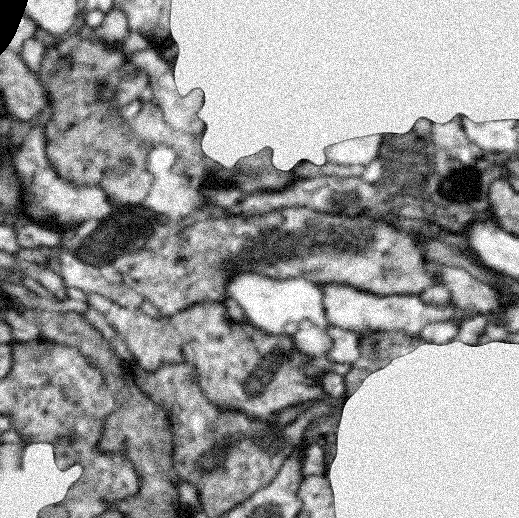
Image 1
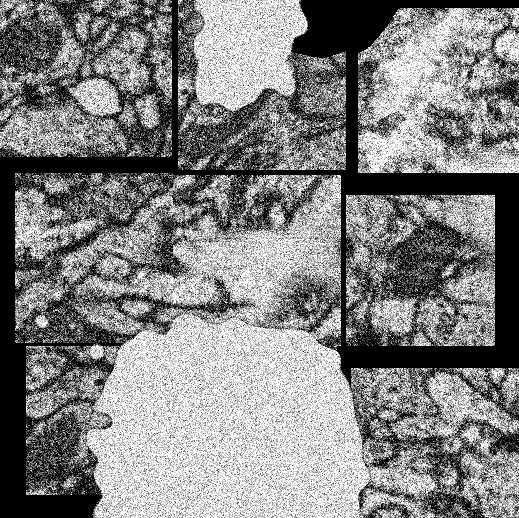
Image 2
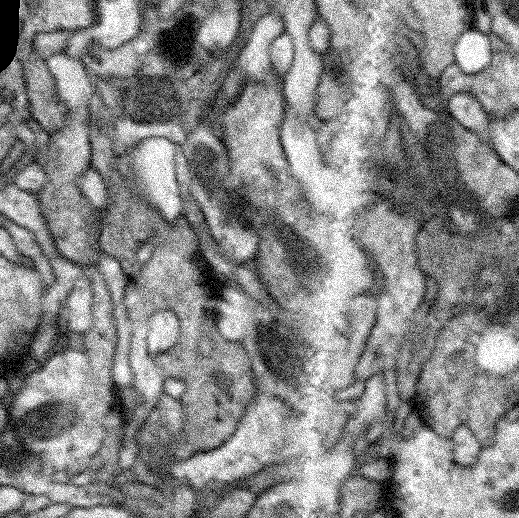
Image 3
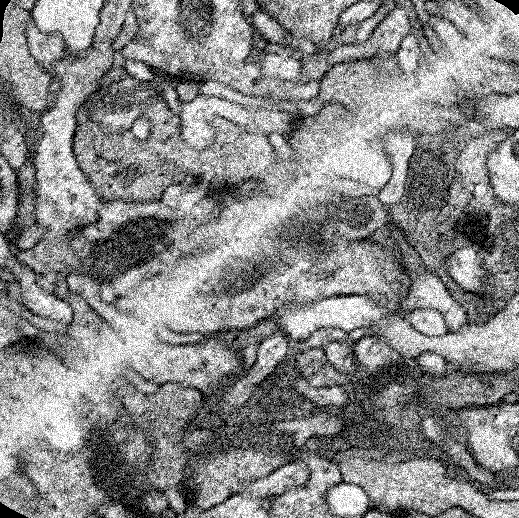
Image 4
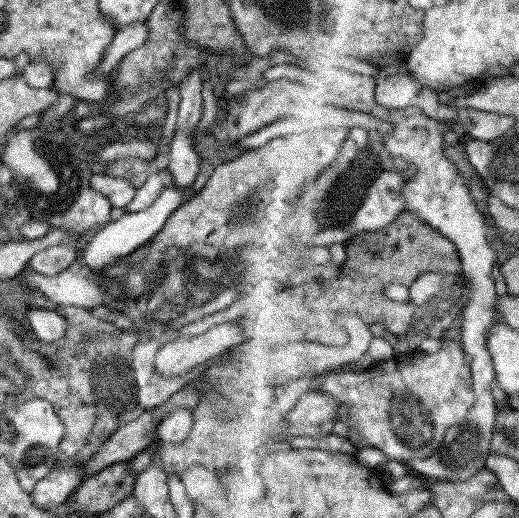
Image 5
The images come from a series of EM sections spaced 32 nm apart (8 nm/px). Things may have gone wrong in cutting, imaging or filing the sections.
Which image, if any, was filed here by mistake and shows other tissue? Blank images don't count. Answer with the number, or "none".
none

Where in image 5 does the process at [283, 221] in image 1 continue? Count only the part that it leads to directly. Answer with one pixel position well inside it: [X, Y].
[246, 201]

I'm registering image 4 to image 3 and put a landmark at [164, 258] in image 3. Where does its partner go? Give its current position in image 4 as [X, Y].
[264, 156]

